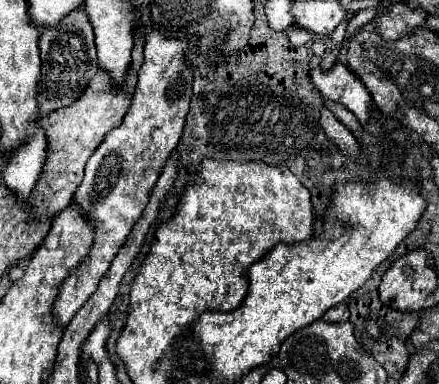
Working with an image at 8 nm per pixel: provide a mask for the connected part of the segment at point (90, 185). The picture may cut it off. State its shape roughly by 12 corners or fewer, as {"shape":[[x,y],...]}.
{"shape":[[145,35],[123,123],[75,191],[95,241],[61,285],[65,327],[149,203],[193,95],[189,41]]}

